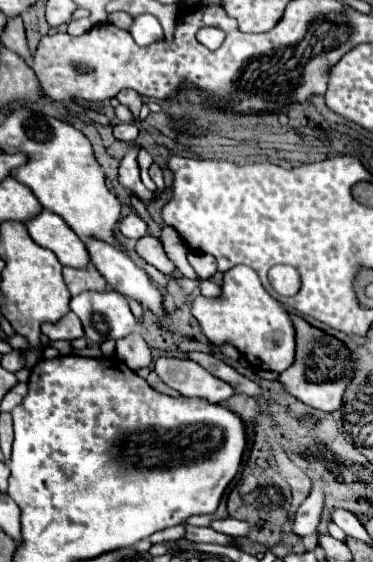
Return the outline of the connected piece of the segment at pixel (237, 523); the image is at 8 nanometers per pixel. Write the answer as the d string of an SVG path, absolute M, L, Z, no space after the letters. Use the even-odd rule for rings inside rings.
M225 518L225 520L215 520L211 522L211 528L221 532L221 534L227 534L227 536L233 536L233 538L241 538L241 536L247 536L249 532L249 524L245 520L237 520L237 518Z

